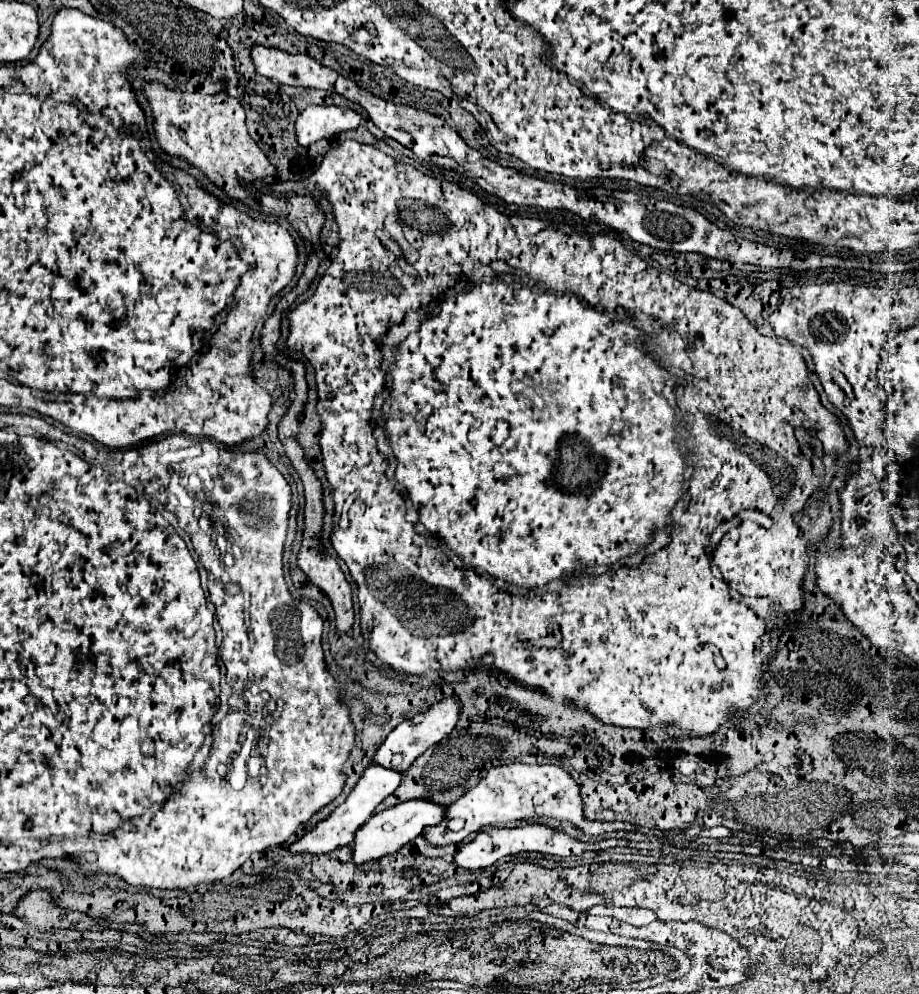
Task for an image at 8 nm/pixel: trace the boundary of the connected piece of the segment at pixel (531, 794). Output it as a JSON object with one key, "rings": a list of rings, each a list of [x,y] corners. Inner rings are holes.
{"rings":[[[512,763],[494,767],[488,775],[470,791],[466,791],[452,807],[446,811],[446,821],[424,829],[424,837],[434,845],[458,845],[470,833],[478,833],[488,825],[502,825],[518,819],[540,819],[552,817],[560,821],[570,821],[580,827],[586,835],[602,835],[608,831],[624,831],[624,823],[618,821],[590,821],[584,815],[584,801],[578,783],[560,765],[524,765]]]}

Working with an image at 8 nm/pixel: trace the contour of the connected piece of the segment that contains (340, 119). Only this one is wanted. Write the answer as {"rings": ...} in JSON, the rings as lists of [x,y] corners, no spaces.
{"rings":[[[324,105],[308,107],[296,119],[296,139],[300,145],[312,145],[320,139],[338,135],[342,131],[356,129],[362,123],[362,115],[348,107]]]}

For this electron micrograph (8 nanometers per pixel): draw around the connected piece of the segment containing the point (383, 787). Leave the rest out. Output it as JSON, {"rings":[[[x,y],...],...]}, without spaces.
{"rings":[[[370,765],[360,781],[356,783],[356,787],[352,789],[352,793],[348,795],[348,799],[336,807],[336,811],[326,819],[326,821],[320,821],[316,825],[314,831],[308,831],[302,839],[298,839],[294,845],[290,845],[290,851],[292,853],[328,853],[340,845],[350,845],[352,839],[356,837],[356,831],[372,817],[374,809],[388,797],[392,795],[400,783],[404,781],[404,773],[402,771],[390,771],[386,767],[380,767],[380,765]]]}

